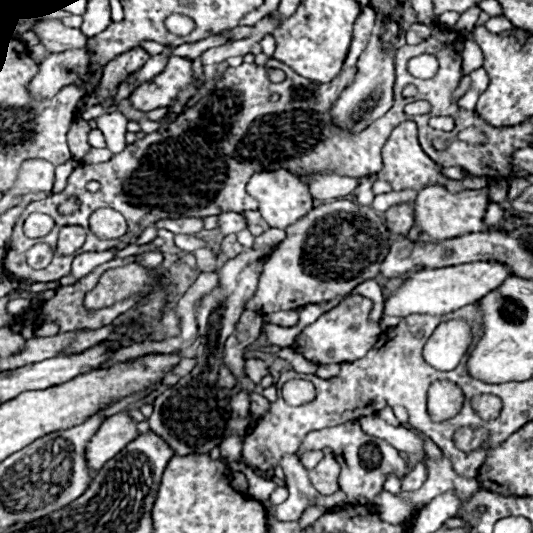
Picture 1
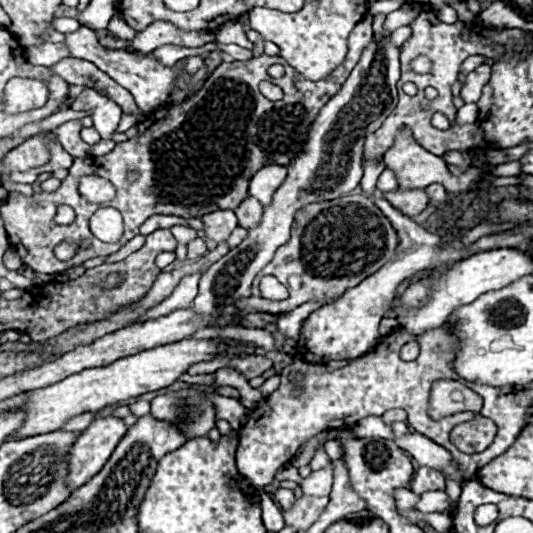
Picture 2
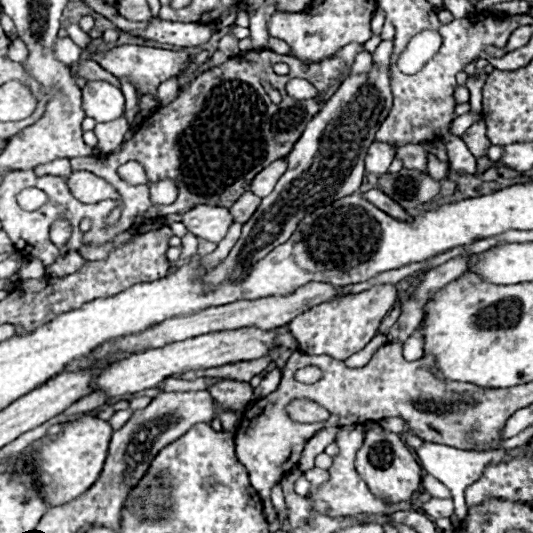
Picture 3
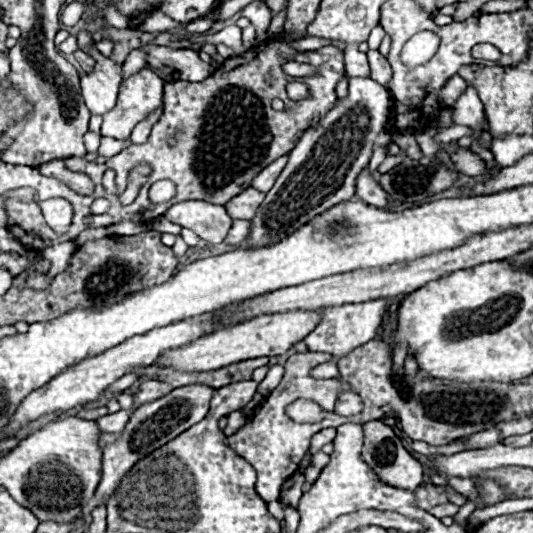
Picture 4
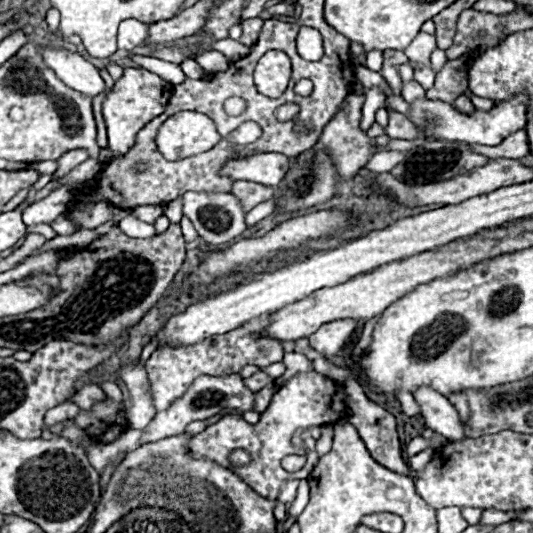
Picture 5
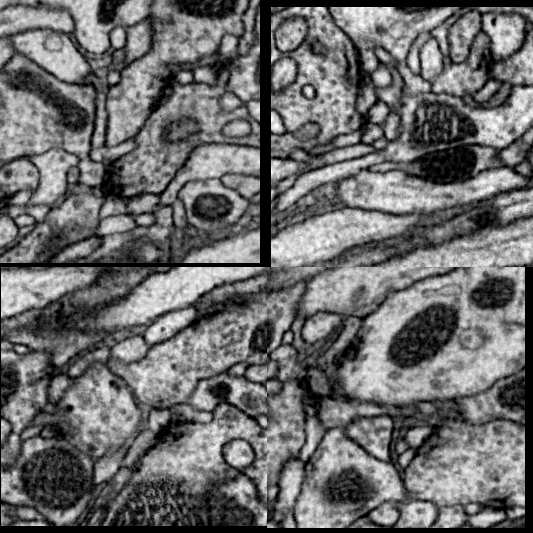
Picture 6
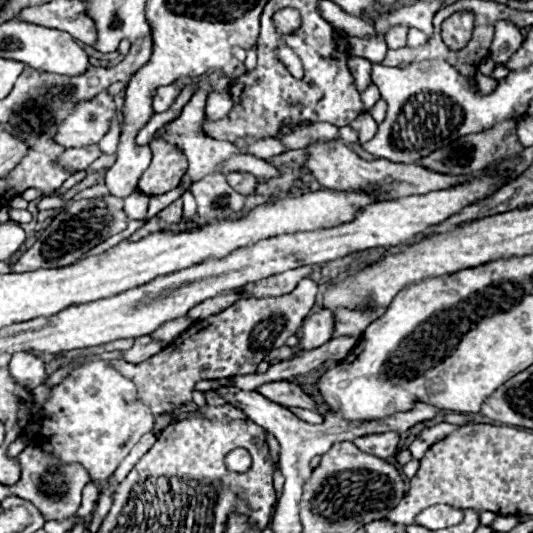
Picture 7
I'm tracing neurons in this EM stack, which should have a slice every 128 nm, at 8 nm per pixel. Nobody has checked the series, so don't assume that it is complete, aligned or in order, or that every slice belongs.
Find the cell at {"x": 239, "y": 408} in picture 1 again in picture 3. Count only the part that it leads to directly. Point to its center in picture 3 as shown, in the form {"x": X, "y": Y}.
{"x": 170, "y": 416}

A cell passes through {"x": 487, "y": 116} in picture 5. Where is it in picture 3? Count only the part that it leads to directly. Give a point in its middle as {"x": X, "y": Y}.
{"x": 521, "y": 157}

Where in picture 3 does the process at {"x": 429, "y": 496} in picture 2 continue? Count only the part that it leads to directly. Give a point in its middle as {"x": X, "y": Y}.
{"x": 437, "y": 508}

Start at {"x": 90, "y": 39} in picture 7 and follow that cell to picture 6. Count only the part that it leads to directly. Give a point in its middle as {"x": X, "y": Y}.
{"x": 15, "y": 19}

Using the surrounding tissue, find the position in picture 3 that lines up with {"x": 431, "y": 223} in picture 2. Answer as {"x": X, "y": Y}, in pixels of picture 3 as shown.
{"x": 431, "y": 223}

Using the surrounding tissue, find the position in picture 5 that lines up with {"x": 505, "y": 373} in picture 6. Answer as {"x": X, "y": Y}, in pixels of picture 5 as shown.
{"x": 513, "y": 379}

